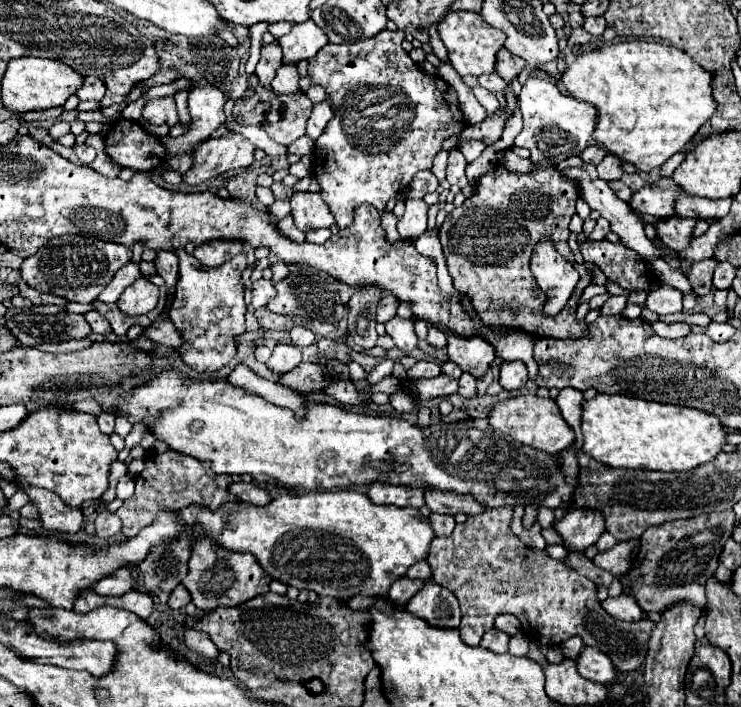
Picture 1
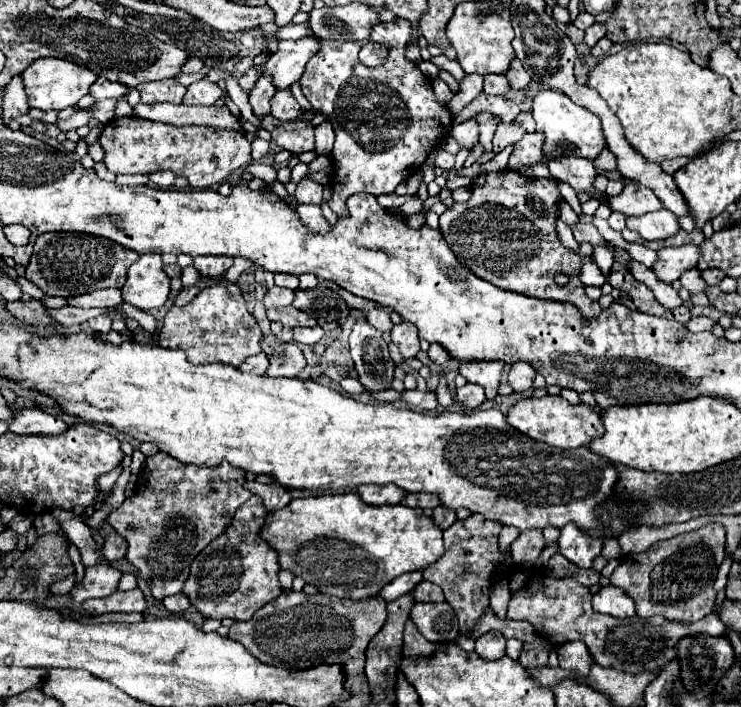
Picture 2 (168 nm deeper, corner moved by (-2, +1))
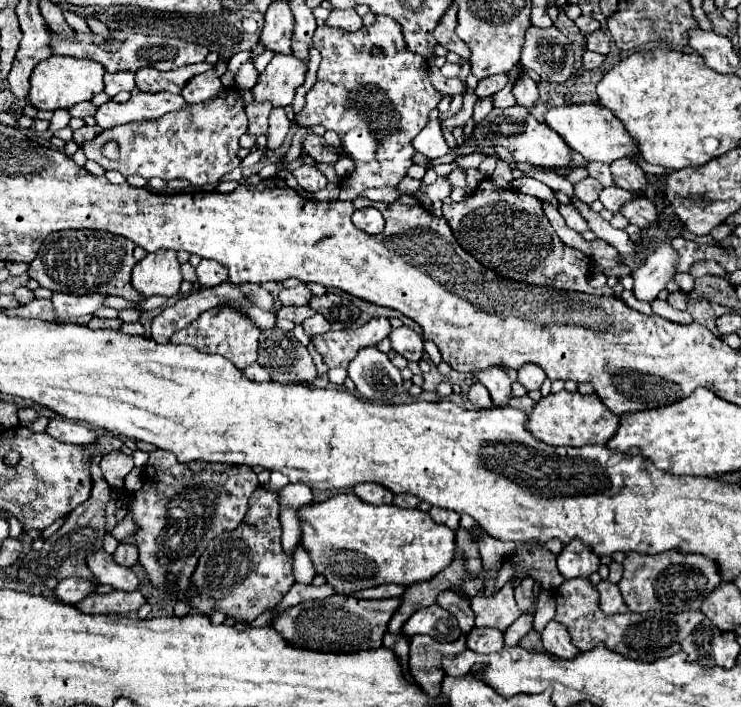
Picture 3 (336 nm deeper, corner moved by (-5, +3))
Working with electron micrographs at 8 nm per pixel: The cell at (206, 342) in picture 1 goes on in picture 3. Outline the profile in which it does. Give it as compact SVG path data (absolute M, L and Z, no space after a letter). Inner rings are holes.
M221 305L219 309L209 309L209 311L201 313L191 325L173 333L171 343L193 345L201 353L219 353L219 355L227 357L235 367L245 369L253 361L257 361L259 333L261 333L261 329L249 317L243 317L243 313L239 313L239 309L227 309L227 305Z

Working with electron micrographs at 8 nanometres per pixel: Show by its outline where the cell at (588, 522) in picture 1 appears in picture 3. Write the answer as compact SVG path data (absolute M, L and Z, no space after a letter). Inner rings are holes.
M571 539L559 553L557 567L565 579L589 577L599 569L599 555L591 553L579 539Z

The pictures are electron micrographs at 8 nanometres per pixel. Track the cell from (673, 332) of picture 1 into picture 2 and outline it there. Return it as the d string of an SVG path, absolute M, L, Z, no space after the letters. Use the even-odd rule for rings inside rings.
M692 317L686 325L688 325L688 331L700 333L700 331L710 331L716 325L716 321L708 319L708 317Z

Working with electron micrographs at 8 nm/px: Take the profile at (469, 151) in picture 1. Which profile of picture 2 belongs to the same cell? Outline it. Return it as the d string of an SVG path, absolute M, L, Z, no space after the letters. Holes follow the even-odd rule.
M474 119L470 121L464 121L460 125L454 125L450 129L452 137L458 141L460 147L466 147L466 149L472 149L472 145L478 141L478 123Z

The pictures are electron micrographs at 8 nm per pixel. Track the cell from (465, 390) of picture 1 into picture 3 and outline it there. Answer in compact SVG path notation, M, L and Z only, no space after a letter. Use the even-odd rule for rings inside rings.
M473 383L469 387L469 393L467 393L467 399L477 405L477 407L491 407L491 397L489 397L489 391L481 385L481 383Z

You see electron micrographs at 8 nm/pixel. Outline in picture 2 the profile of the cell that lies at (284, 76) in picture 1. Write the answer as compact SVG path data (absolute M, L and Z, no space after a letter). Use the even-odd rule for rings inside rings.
M278 91L270 103L272 103L270 115L280 121L292 121L296 117L302 117L302 109L290 91Z

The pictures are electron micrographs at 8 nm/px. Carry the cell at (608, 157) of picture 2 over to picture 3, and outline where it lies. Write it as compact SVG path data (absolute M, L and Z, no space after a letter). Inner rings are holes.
M619 159L619 161L613 161L611 163L611 173L613 173L613 179L619 187L625 187L625 189L633 189L633 191L645 191L647 187L647 179L645 179L645 173L643 169L639 169L633 161L629 159Z

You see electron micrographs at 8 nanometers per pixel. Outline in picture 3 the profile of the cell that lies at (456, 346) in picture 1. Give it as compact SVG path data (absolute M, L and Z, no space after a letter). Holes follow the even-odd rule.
M485 369L475 373L475 379L483 383L493 399L493 405L505 405L511 399L511 379L507 377L505 369Z

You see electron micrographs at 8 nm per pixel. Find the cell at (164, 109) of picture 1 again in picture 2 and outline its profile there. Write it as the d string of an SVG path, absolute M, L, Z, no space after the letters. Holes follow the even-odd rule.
M174 77L172 79L164 79L164 81L140 83L136 89L142 95L142 103L160 103L160 101L182 103L182 97L186 93L186 87L180 85Z

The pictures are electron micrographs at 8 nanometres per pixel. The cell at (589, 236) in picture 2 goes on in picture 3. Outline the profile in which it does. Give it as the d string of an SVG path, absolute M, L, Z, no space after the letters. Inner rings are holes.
M561 205L561 207L559 207L559 213L563 215L565 223L567 223L571 229L575 229L577 233L585 233L585 231L589 231L589 225L587 225L585 217L583 217L573 205Z

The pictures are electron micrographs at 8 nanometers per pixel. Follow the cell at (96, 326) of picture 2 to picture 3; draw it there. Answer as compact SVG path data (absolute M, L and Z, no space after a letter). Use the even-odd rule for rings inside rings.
M93 317L89 321L91 329L119 329L121 321L119 319L101 319L101 317Z

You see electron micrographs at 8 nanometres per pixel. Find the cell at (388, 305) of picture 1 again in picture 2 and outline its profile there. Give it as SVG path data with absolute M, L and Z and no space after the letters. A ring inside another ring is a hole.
M372 309L372 311L368 313L368 323L370 323L374 329L378 329L380 333L392 329L390 313L388 313L386 309Z

